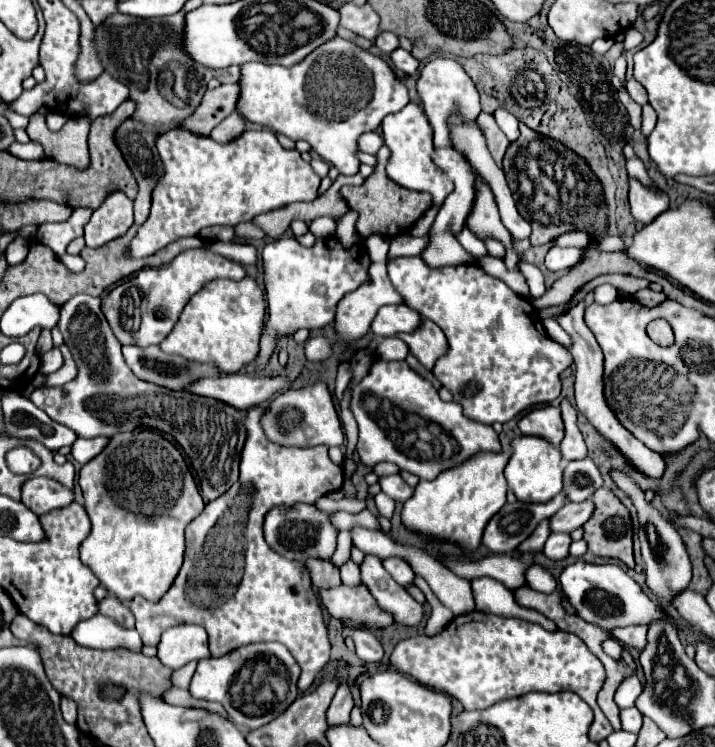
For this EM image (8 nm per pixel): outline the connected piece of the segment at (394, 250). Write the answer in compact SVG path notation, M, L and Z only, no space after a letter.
M422 236L422 238L416 238L416 240L390 240L390 254L388 258L392 256L414 256L414 254L420 254L428 244L428 236Z

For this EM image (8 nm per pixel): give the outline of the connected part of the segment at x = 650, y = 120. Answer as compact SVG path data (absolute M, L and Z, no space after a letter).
M646 104L644 114L642 114L642 134L650 136L654 126L656 126L656 112L654 112L654 108L650 104Z

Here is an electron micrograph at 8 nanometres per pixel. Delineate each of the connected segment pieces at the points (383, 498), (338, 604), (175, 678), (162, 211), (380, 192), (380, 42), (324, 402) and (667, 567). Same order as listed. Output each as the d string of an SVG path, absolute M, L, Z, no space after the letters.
M380 492L380 494L376 494L376 506L378 506L378 510L380 510L380 514L382 516L386 516L386 518L390 518L392 516L392 512L394 512L394 502L384 494L384 492Z
M342 584L338 588L320 590L320 600L330 616L338 620L348 618L370 628L384 628L392 624L392 616L376 604L366 586L350 588Z
M188 662L188 664L182 666L180 670L176 670L176 672L172 674L172 682L174 682L174 686L176 686L176 688L188 688L194 670L196 670L196 662Z
M266 128L244 130L244 134L226 144L216 142L210 136L192 134L188 130L170 130L156 140L156 146L164 162L164 176L154 188L148 220L140 226L138 234L128 244L128 258L144 258L148 254L154 254L178 238L196 236L206 226L238 226L240 222L248 222L258 214L288 206L292 202L314 200L318 196L320 176L312 170L312 166L302 160L298 150L282 148L274 132Z
M382 146L376 156L378 156L378 166L374 174L366 178L362 186L356 188L344 186L340 194L348 202L348 206L358 212L356 230L362 238L368 238L372 234L384 234L384 238L394 238L400 232L406 232L432 206L432 196L428 196L428 192L412 192L408 188L400 188L386 176L386 164L390 160L388 146Z
M380 32L378 38L374 40L374 44L384 52L384 54L390 54L398 48L398 36L392 34L392 32Z
M316 382L312 386L304 386L298 390L288 390L274 398L266 412L262 414L262 428L268 436L268 440L280 444L280 446L342 446L344 444L344 432L340 426L340 418L336 414L336 408L332 404L332 396L328 392L328 386L324 382Z
M612 472L612 478L634 500L634 504L638 508L640 528L642 528L640 530L640 544L642 544L642 558L646 564L646 586L658 598L658 608L666 608L668 604L672 604L672 596L676 592L682 592L684 588L688 588L690 578L692 578L692 566L690 566L686 546L684 546L678 530L666 518L662 518L660 512L654 510L650 502L644 500L644 492L626 474Z

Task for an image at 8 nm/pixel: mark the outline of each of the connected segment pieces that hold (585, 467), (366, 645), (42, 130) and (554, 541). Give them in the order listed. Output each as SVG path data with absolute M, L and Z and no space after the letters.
M590 458L570 462L564 468L564 490L570 502L582 502L590 498L602 486L602 476Z
M344 630L344 636L352 636L356 644L356 654L366 660L366 662L380 662L384 658L384 648L378 642L378 638L370 632L354 632L354 630Z
M38 113L29 118L26 129L29 138L40 142L44 146L46 158L52 158L62 164L70 164L76 168L86 168L88 166L88 146L86 146L86 136L88 136L90 120L82 122L66 122L62 130L50 132L46 126L45 116Z
M556 532L556 534L550 534L548 540L546 540L546 546L544 546L544 554L552 560L562 560L568 556L568 548L570 548L570 534L566 532Z

